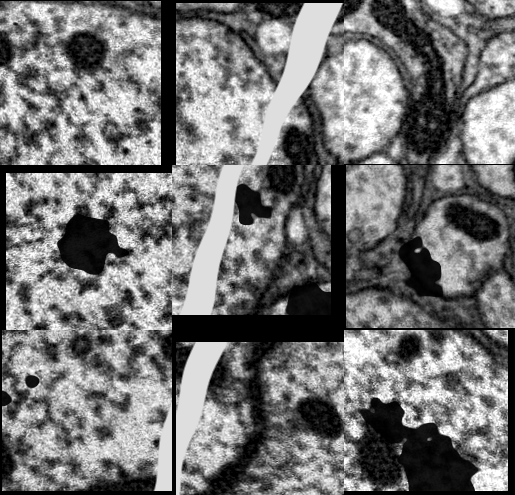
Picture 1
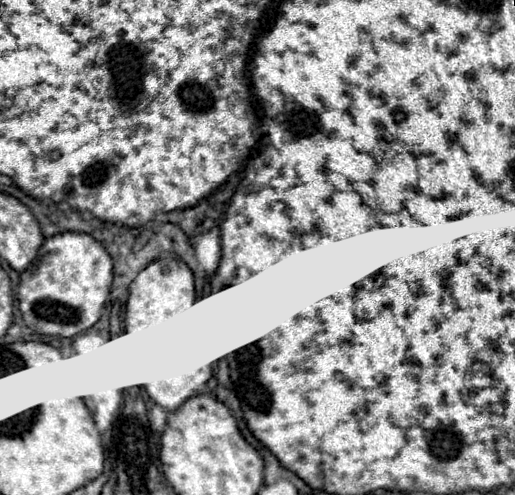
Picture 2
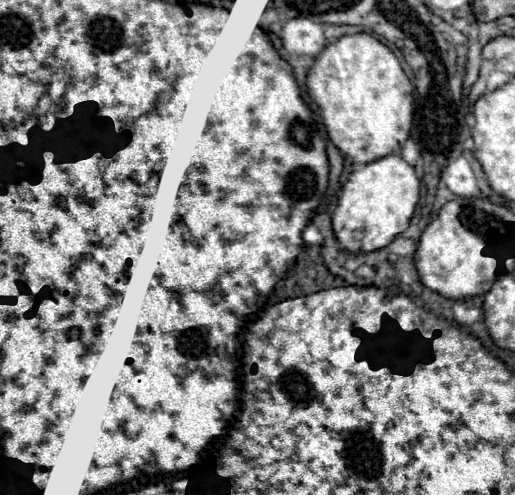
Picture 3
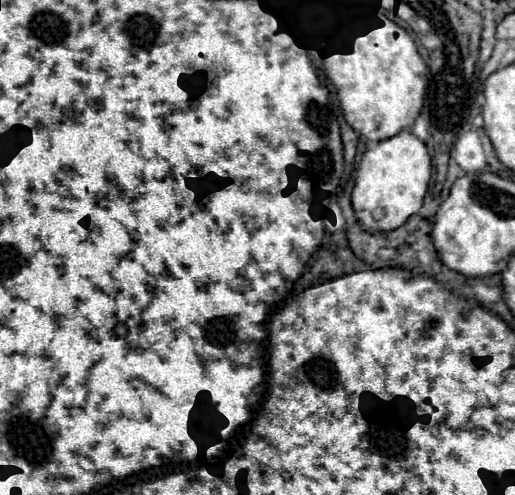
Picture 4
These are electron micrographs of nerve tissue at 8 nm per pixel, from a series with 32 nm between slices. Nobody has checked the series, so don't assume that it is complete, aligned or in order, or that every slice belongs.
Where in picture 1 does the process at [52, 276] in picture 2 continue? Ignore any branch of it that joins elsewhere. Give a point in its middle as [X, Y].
[461, 239]

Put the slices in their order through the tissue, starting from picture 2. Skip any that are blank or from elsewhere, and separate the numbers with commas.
2, 1, 4, 3

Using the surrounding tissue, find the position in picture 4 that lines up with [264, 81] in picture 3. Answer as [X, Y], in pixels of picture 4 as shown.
[280, 67]

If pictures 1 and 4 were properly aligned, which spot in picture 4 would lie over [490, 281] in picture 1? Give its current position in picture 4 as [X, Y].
[514, 259]

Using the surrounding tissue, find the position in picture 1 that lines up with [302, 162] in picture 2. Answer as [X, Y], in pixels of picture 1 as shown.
[173, 297]

